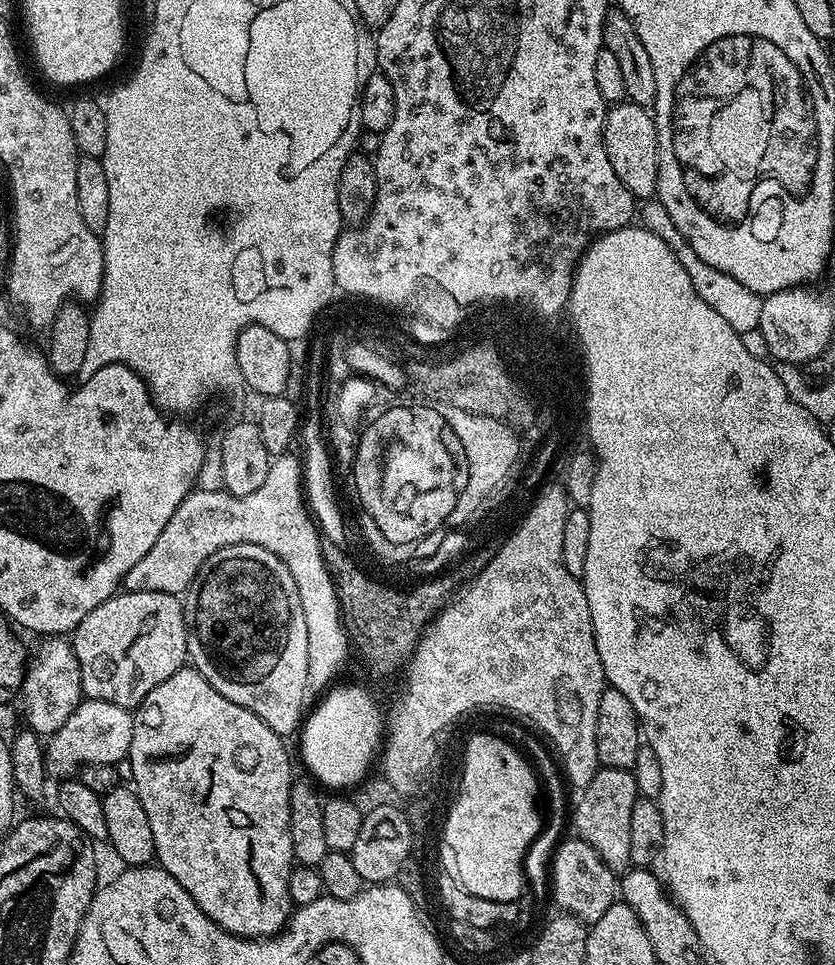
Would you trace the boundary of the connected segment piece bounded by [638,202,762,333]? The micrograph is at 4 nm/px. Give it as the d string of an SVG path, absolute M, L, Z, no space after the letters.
M648 202L641 208L644 209L641 212L639 209L638 216L639 219L640 216L644 219L641 220L643 227L649 228L654 234L658 234L658 238L662 238L671 246L678 262L682 262L682 270L686 270L686 274L690 274L690 283L694 286L698 298L702 298L702 302L706 302L706 306L710 306L718 315L726 318L726 322L730 322L730 326L736 332L742 333L746 330L758 328L762 314L760 293L752 292L746 286L734 282L734 278L722 274L722 270L718 270L714 266L706 266L706 262L702 262L702 258L698 258L698 254L694 254L694 250L689 246L684 235L676 229L674 222L671 221L670 216L666 214L666 210L659 202Z

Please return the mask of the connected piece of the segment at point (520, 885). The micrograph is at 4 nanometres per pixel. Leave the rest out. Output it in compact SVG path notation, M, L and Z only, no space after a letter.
M477 731L472 734L472 745L463 745L462 752L468 755L468 776L459 773L458 779L462 782L460 799L451 802L442 830L443 843L456 859L454 875L459 884L478 898L494 898L498 902L519 901L520 895L525 895L524 855L542 832L542 816L536 813L537 773L529 757L505 737L504 740Z

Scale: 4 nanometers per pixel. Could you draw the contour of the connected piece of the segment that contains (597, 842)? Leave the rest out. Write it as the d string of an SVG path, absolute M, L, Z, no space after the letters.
M601 766L594 774L588 787L579 793L580 801L576 804L576 832L575 835L585 840L594 848L598 858L606 862L613 872L620 874L632 864L630 858L630 810L634 810L634 802L638 798L636 783L631 771L627 768L606 768Z

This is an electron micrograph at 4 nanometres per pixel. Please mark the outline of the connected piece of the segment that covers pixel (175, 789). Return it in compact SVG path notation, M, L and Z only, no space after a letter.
M191 666L178 669L162 686L154 686L150 694L146 694L140 707L135 709L132 718L132 737L130 738L130 750L126 757L126 765L132 771L131 787L136 796L142 802L142 810L146 810L146 818L150 818L150 830L154 834L154 846L156 847L156 860L159 867L167 872L198 902L202 914L206 914L222 930L226 930L235 936L244 936L247 940L263 940L277 935L284 930L288 917L293 911L294 905L288 893L290 874L294 867L292 859L292 843L290 842L290 790L294 773L292 773L292 760L284 749L285 741L258 714L246 710L246 706L238 706L238 702L230 702L206 678L201 672Z

